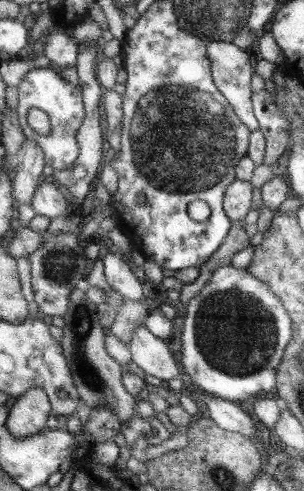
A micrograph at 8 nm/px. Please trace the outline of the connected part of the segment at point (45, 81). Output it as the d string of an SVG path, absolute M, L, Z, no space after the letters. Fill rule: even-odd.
M51 65L47 68L33 68L25 74L18 86L18 104L16 107L18 122L26 139L34 140L45 153L45 164L52 166L56 172L68 169L80 156L80 143L76 137L77 130L83 125L83 100L81 88L63 80ZM40 108L49 115L51 131L47 135L39 135L27 122L27 110Z

